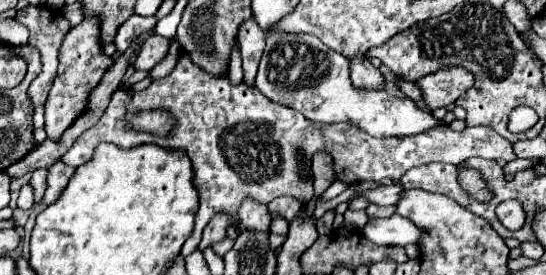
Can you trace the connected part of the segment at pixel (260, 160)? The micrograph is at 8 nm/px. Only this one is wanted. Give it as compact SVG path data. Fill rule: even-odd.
M186 52L178 56L178 62L168 76L152 80L146 90L116 90L100 122L96 122L72 144L72 148L62 156L62 162L74 168L88 162L100 142L116 142L124 148L136 144L160 144L168 150L186 150L196 172L194 184L200 192L200 210L196 214L196 226L182 246L182 258L196 250L204 226L216 214L230 214L236 218L240 204L246 198L260 204L270 204L278 196L292 196L298 202L308 204L314 198L314 190L310 190L310 178L306 178L304 170L300 168L304 168L304 162L312 160L316 152L330 154L334 158L334 178L348 184L384 178L400 180L410 168L430 162L462 164L472 156L506 162L516 158L512 144L486 126L468 126L462 132L454 132L444 126L430 130L428 134L380 140L356 130L356 126L348 122L312 122L298 110L270 102L256 86L248 86L246 82L234 86L228 74L214 76L206 72L204 68L196 66ZM142 110L170 112L174 116L172 132L168 136L156 136L128 126L130 122L126 120L126 114Z

